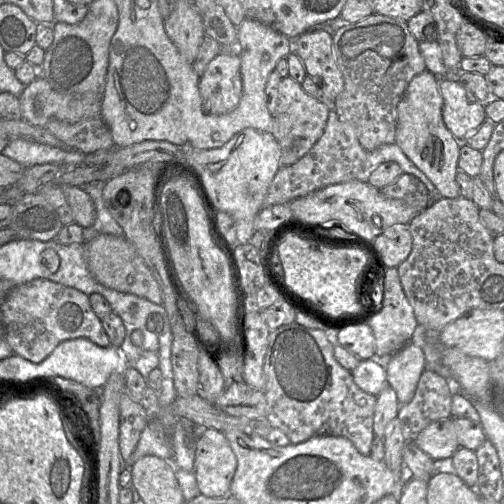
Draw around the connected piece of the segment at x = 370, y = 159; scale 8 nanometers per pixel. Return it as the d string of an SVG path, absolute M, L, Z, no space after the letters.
M396 143L383 144L378 148L367 152L367 160L364 164L364 176L371 173L381 163L394 161L400 165L403 173L413 174L420 179L429 190L432 197L438 197L437 189L431 180L414 165Z

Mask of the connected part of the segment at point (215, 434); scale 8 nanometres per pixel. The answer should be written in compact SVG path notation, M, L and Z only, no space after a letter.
M199 428L199 438L195 443L194 474L202 495L212 498L226 496L237 467L237 459L223 432L213 428Z

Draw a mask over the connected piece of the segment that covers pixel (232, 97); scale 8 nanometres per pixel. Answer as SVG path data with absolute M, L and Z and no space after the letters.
M218 54L206 67L199 82L203 110L221 115L235 110L242 97L241 58Z

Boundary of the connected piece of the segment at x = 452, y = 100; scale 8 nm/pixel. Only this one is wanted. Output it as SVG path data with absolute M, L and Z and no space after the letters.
M454 76L439 77L443 97L442 117L446 127L459 141L464 141L471 131L477 131L486 120L485 104L479 101Z

